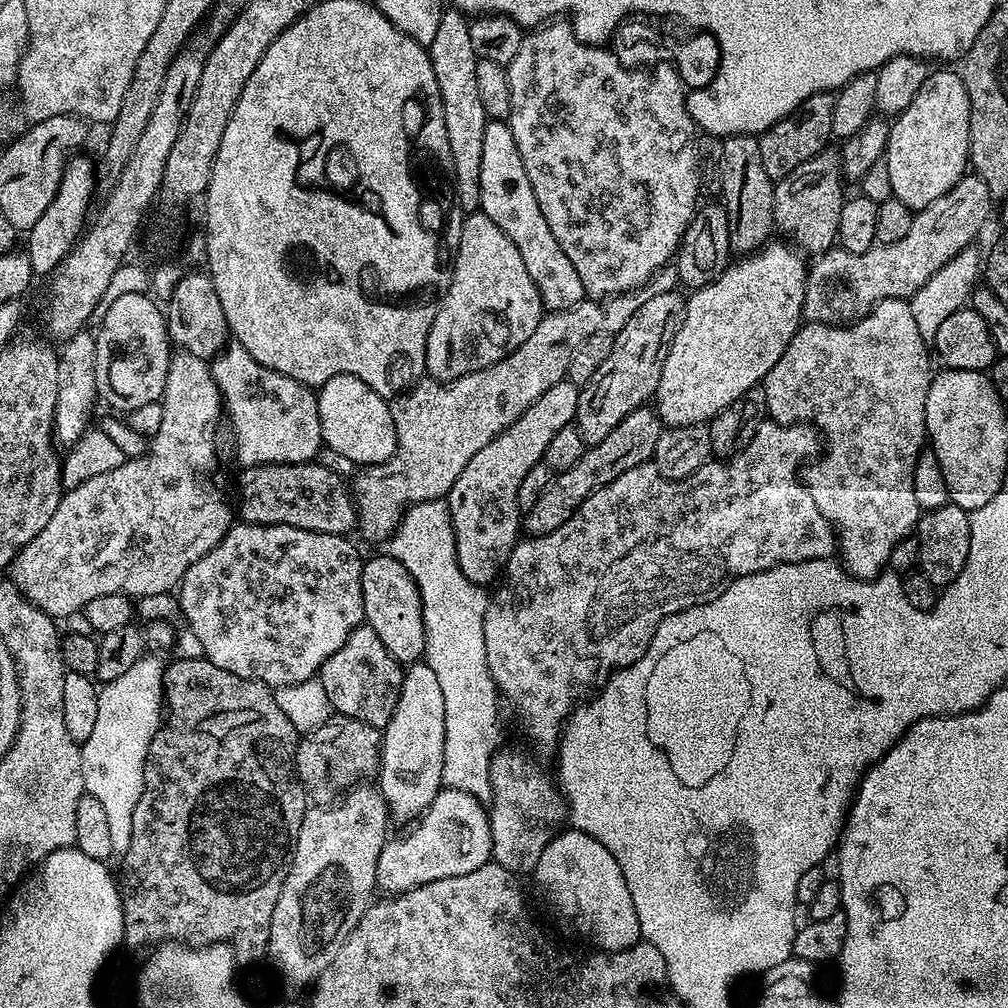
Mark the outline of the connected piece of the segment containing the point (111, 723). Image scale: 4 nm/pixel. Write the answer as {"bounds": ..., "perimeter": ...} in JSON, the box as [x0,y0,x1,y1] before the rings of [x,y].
{"bounds":[80,654,165,854],"perimeter":[[[145,654],[140,657],[126,674],[107,681],[99,689],[98,719],[90,738],[86,738],[80,745],[82,754],[82,778],[84,779],[84,790],[87,795],[98,798],[102,805],[102,811],[106,813],[106,823],[110,826],[110,846],[113,853],[123,854],[130,846],[130,830],[134,818],[134,806],[138,806],[138,798],[142,798],[144,789],[144,763],[146,754],[150,750],[150,742],[160,731],[157,713],[157,700],[164,690],[165,661],[159,655]]]}

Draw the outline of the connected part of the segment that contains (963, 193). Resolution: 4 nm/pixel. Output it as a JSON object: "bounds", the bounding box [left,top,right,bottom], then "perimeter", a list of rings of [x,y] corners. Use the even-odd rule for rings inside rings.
{"bounds":[803,174,994,326],"perimeter":[[[966,174],[949,192],[942,194],[938,202],[928,208],[919,209],[913,215],[910,230],[906,233],[906,238],[902,238],[902,242],[873,246],[862,254],[850,254],[845,248],[834,246],[824,255],[815,257],[808,268],[808,280],[804,284],[806,294],[803,319],[818,324],[843,326],[861,320],[878,302],[911,298],[919,288],[926,286],[926,282],[934,273],[942,270],[946,262],[950,262],[950,258],[954,258],[963,248],[973,243],[972,239],[983,230],[984,223],[992,212],[992,203],[994,197],[986,182],[982,182],[978,175]]]}

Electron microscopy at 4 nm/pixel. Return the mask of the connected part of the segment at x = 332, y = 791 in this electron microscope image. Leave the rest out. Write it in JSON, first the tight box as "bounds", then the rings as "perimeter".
{"bounds":[294,714,381,806],"perimeter":[[[339,714],[333,715],[322,726],[313,732],[305,732],[299,737],[296,745],[296,758],[294,767],[296,774],[304,786],[307,799],[316,806],[327,806],[339,801],[344,793],[357,787],[367,776],[375,777],[380,767],[380,741],[381,729],[370,726],[366,722],[358,722],[358,718],[350,718]]]}

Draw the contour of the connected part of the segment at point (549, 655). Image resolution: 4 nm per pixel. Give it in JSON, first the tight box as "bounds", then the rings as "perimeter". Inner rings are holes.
{"bounds":[484,419,838,749],"perimeter":[[[767,419],[750,438],[750,442],[737,456],[730,456],[723,460],[709,459],[707,464],[681,480],[667,480],[662,476],[655,463],[649,462],[642,466],[634,466],[634,470],[626,470],[619,478],[614,478],[602,490],[590,494],[582,506],[578,506],[576,513],[558,530],[550,530],[550,534],[528,536],[521,539],[512,547],[512,553],[506,565],[508,585],[491,593],[484,619],[484,633],[486,634],[486,662],[490,674],[496,683],[496,690],[505,701],[512,703],[516,711],[516,720],[524,731],[524,736],[536,748],[555,749],[560,742],[560,734],[574,709],[581,702],[604,687],[608,677],[622,668],[629,668],[650,646],[657,626],[670,614],[685,612],[699,604],[710,602],[718,598],[730,586],[737,576],[754,574],[779,564],[793,564],[807,560],[827,560],[835,557],[838,552],[838,537],[826,518],[822,518],[822,510],[814,506],[814,498],[810,498],[810,490],[798,479],[798,473],[813,458],[819,457],[822,452],[822,437],[810,424],[779,424],[777,420]]]}

